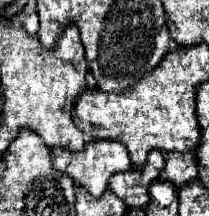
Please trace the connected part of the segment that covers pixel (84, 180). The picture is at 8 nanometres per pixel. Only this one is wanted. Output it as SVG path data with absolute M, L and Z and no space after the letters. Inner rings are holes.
M90 139L86 143L86 147L76 153L66 151L62 147L54 147L52 149L52 165L54 165L54 169L68 173L76 185L86 187L86 191L90 191L90 195L94 195L94 197L100 197L104 193L104 189L108 189L108 179L114 173L128 171L132 167L126 147L116 139Z

